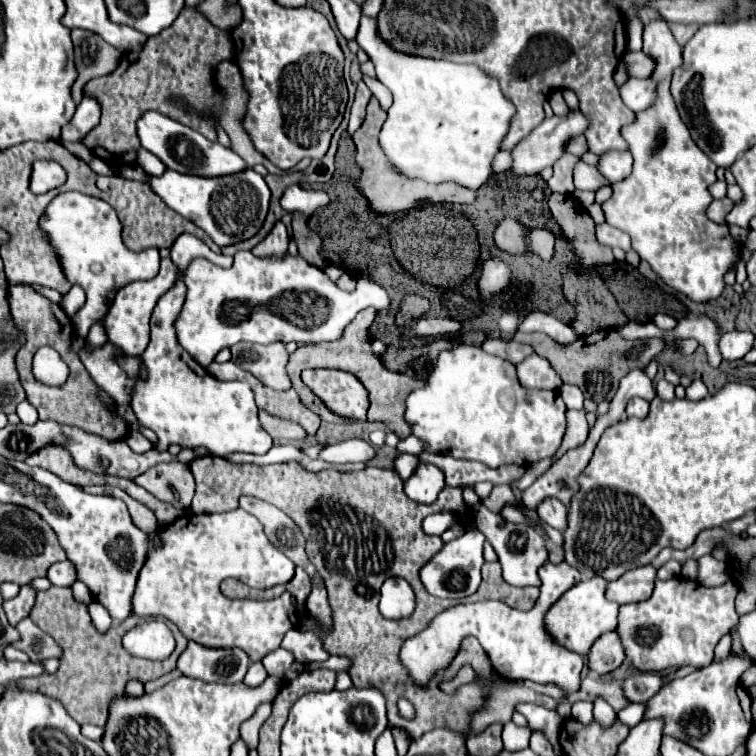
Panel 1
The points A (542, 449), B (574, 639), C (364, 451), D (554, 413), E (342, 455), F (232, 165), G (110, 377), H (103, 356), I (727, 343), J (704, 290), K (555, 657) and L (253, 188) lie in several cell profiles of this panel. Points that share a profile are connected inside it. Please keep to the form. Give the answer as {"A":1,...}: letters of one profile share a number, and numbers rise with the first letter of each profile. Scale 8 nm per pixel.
{"A":1,"B":2,"C":3,"D":1,"E":3,"F":4,"G":5,"H":5,"I":6,"J":7,"K":8,"L":9}

